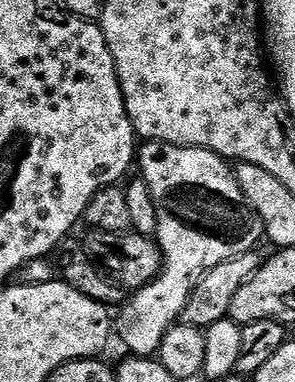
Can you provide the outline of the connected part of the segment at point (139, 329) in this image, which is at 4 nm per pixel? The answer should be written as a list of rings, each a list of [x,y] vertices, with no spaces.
[[[145,142],[142,147],[139,150],[139,174],[149,186],[149,196],[157,209],[155,241],[161,248],[163,265],[161,275],[150,286],[136,291],[120,307],[121,315],[116,315],[115,318],[115,334],[118,339],[121,337],[121,342],[129,349],[130,355],[151,358],[160,351],[161,342],[170,326],[180,319],[199,280],[203,280],[203,276],[207,276],[211,268],[219,268],[223,260],[231,260],[235,256],[246,254],[248,250],[257,250],[257,241],[262,241],[263,231],[261,217],[253,211],[251,204],[247,204],[239,188],[234,167],[226,159],[210,150],[194,146],[173,146],[169,142]]]

